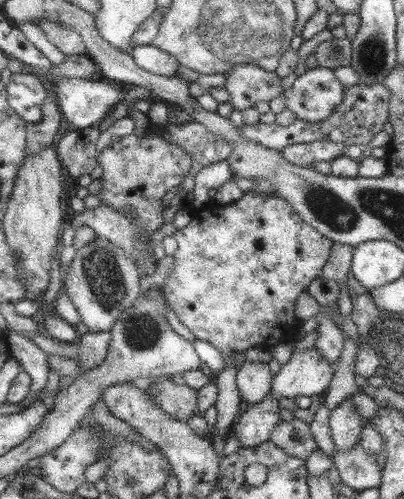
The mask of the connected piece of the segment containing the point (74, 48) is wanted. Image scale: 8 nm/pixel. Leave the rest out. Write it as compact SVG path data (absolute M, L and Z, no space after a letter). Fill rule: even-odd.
M45 19L33 23L59 52L66 56L86 54L85 43L82 42L82 37L75 33L75 30L45 21Z

